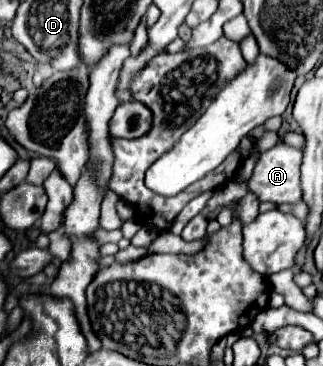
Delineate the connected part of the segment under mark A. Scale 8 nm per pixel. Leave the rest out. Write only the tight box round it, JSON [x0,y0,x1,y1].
[248,142,302,204]

